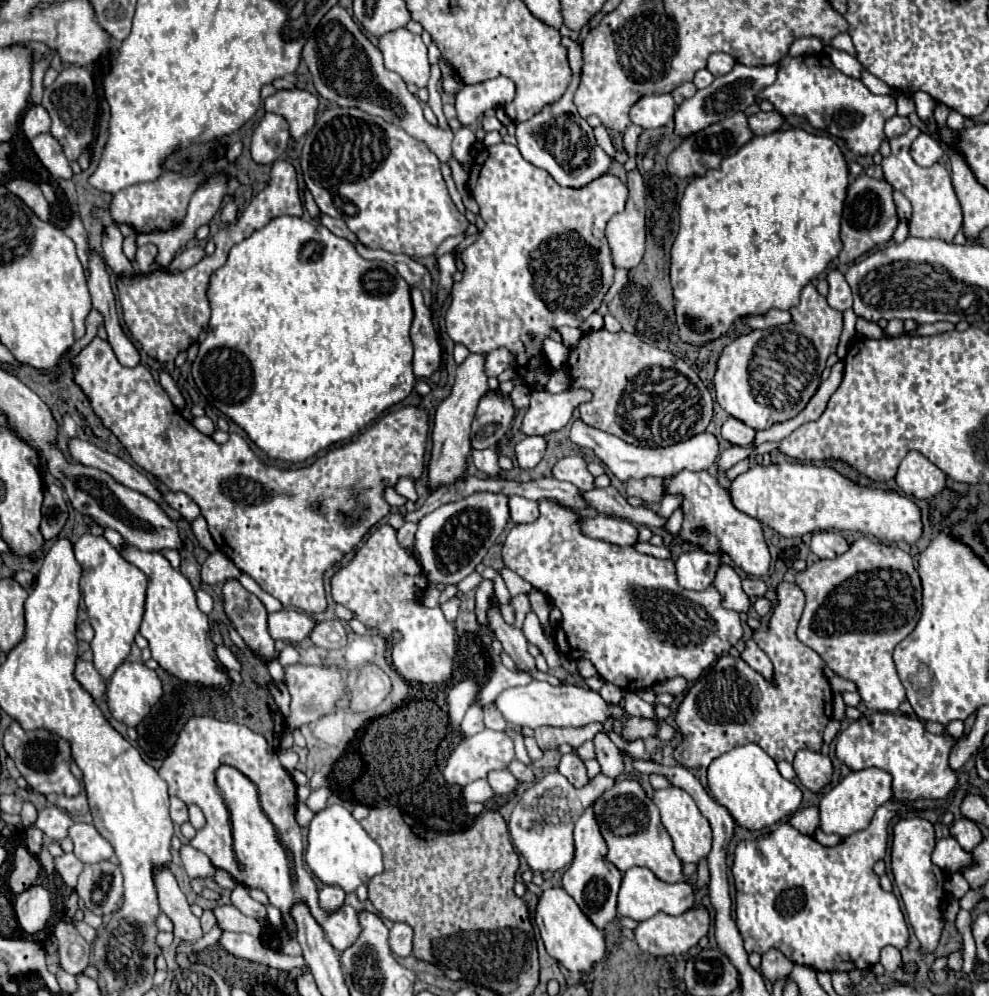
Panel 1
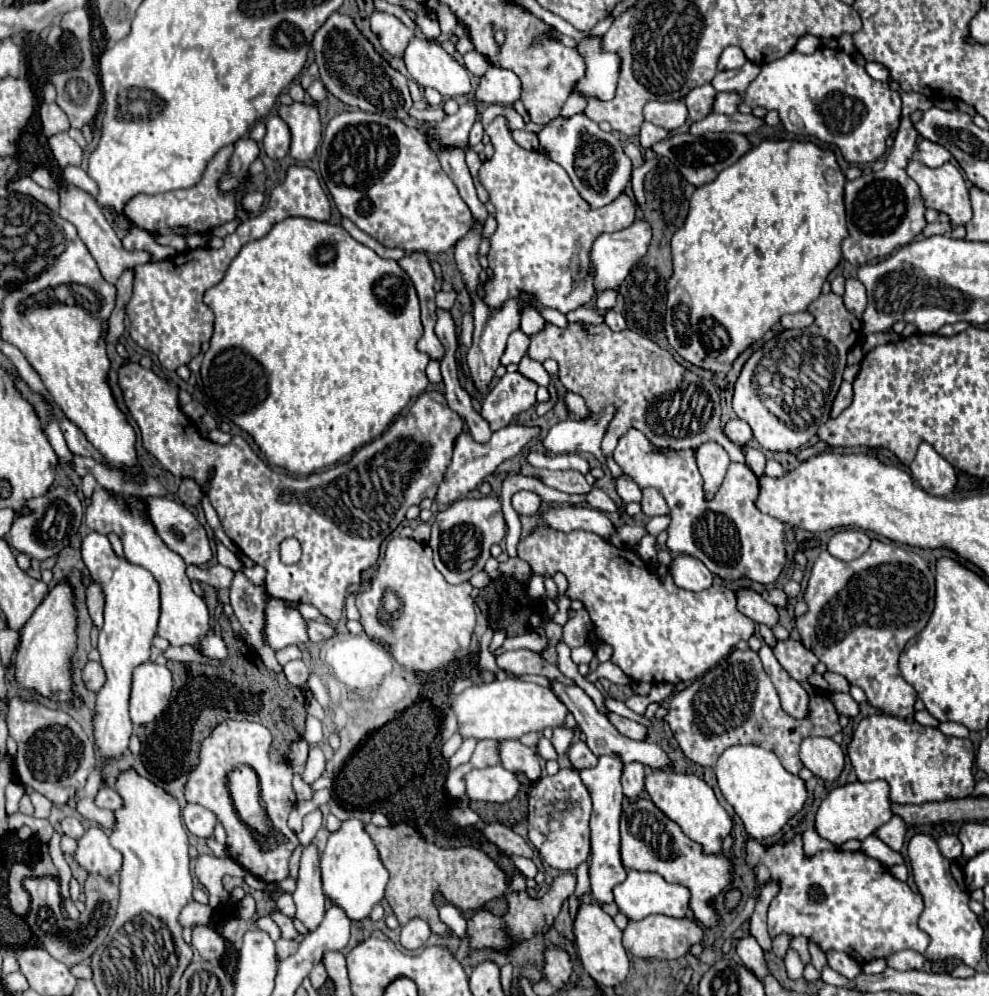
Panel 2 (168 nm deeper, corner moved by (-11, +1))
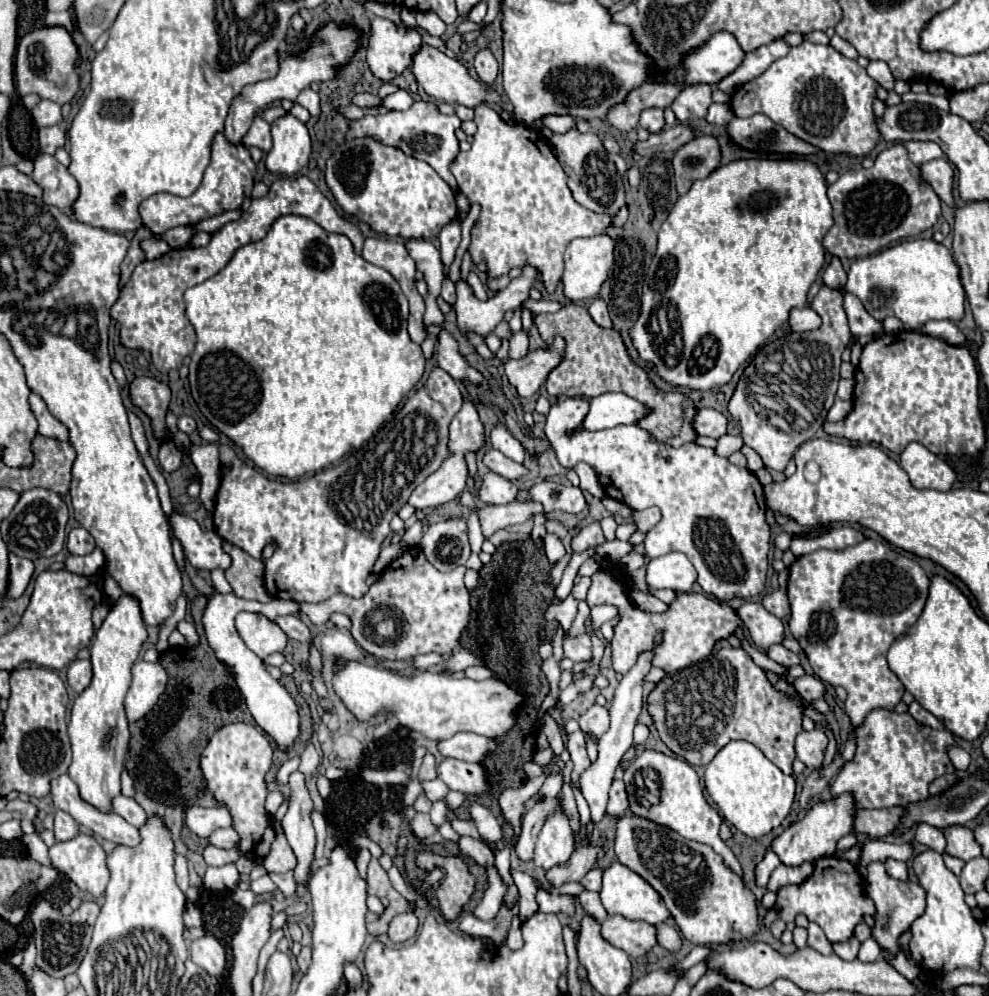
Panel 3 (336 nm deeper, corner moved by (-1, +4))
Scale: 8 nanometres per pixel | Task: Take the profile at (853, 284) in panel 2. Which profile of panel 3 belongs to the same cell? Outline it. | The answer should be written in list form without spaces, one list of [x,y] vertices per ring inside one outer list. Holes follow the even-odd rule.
[[[850,292],[844,294],[844,308],[854,336],[884,336],[882,322],[872,318],[862,302],[856,296],[850,296]]]

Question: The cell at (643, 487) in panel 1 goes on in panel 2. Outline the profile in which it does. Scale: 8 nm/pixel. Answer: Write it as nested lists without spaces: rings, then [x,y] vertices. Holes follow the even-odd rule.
[[[646,487],[646,489],[642,491],[642,501],[640,501],[640,505],[642,505],[642,513],[648,515],[648,517],[664,515],[664,513],[670,511],[666,499],[664,499],[662,493],[660,493],[658,489],[654,489],[654,487]]]

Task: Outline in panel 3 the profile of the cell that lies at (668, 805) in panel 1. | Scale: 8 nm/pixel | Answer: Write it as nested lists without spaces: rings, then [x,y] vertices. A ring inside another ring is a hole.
[[[644,750],[642,754],[638,754],[636,758],[630,760],[630,764],[624,770],[622,780],[626,784],[632,814],[652,820],[660,826],[666,826],[666,828],[678,832],[686,840],[696,840],[696,842],[712,846],[714,852],[718,852],[722,856],[726,866],[732,872],[736,872],[738,876],[742,876],[740,862],[736,860],[732,850],[724,844],[724,840],[718,836],[718,828],[722,824],[722,818],[720,818],[718,810],[712,808],[708,804],[708,800],[704,798],[700,778],[688,762],[684,762],[680,758],[666,756],[662,752]]]

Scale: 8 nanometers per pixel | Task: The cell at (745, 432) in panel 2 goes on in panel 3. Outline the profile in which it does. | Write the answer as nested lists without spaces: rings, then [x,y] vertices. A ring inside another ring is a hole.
[[[700,408],[692,418],[692,426],[698,436],[710,436],[710,438],[718,440],[720,436],[726,434],[728,420],[726,420],[726,416],[722,416],[720,412],[716,412],[712,408]]]

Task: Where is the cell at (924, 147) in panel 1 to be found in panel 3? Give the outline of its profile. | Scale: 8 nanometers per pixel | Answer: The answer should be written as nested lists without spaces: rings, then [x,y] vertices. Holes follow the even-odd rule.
[[[906,142],[904,146],[908,150],[908,158],[918,166],[944,156],[942,148],[936,142]]]

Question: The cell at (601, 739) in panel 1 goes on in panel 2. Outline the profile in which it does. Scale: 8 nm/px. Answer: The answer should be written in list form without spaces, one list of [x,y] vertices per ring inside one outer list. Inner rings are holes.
[[[626,763],[622,769],[624,795],[636,799],[644,789],[644,767],[640,763]]]

